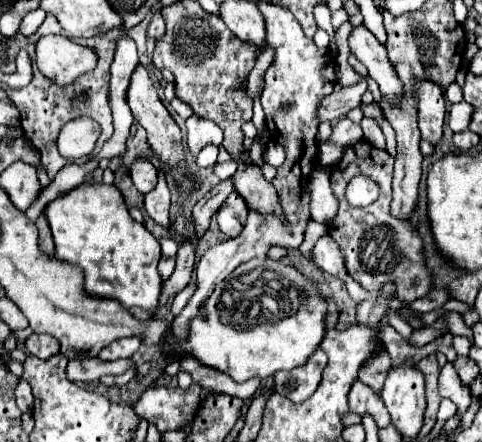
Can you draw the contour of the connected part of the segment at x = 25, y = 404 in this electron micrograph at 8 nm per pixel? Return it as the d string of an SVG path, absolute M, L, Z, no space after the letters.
M20 380L20 384L16 386L16 404L22 412L32 410L32 390L30 390L30 384L24 380Z

